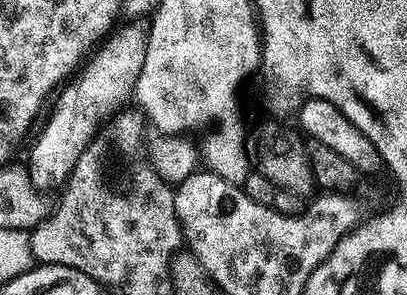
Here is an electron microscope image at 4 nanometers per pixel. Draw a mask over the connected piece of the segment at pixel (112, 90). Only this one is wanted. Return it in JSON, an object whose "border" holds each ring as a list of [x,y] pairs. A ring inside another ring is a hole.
{"border":[[[143,25],[128,26],[130,27],[120,31],[111,40],[109,46],[99,47],[101,50],[93,62],[88,67],[83,67],[85,70],[80,80],[63,92],[44,126],[44,131],[37,136],[36,143],[28,154],[28,162],[26,161],[29,183],[36,190],[46,192],[63,187],[74,164],[78,164],[78,156],[82,156],[89,142],[96,137],[97,130],[117,113],[118,108],[125,105],[123,102],[127,98],[133,97],[136,81],[142,72],[148,35]]]}

